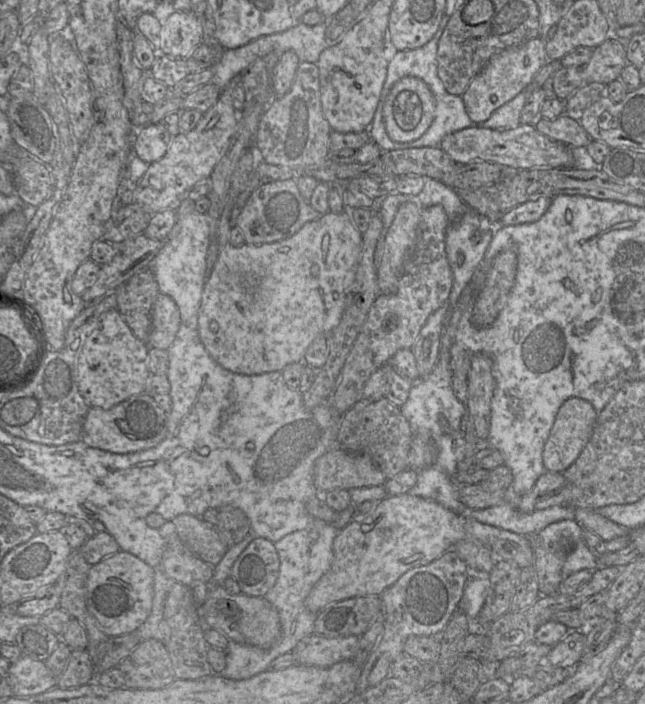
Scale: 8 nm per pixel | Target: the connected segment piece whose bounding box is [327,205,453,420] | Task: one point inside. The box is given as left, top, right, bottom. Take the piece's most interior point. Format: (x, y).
(394, 321)

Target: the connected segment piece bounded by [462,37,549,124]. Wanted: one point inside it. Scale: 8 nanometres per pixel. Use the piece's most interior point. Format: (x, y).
(508, 72)

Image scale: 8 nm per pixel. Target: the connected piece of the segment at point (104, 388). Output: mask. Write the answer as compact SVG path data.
M118 309L103 313L86 339L77 363L77 384L90 407L110 409L128 398L145 392L150 376L148 344L138 339Z

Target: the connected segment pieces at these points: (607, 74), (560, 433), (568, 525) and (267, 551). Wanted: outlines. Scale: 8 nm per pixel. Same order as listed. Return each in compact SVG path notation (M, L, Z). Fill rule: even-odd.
M610 35L603 43L593 49L590 61L583 67L585 82L608 85L619 79L627 64L625 42Z
M570 397L562 403L544 445L543 465L545 471L561 473L571 466L588 443L597 417L598 412L592 404L582 398Z
M575 520L547 525L533 537L534 569L541 596L557 593L568 553L583 541L582 526Z
M256 537L240 554L232 566L230 577L234 579L242 594L264 597L274 586L280 569L280 558L274 543L265 538Z

